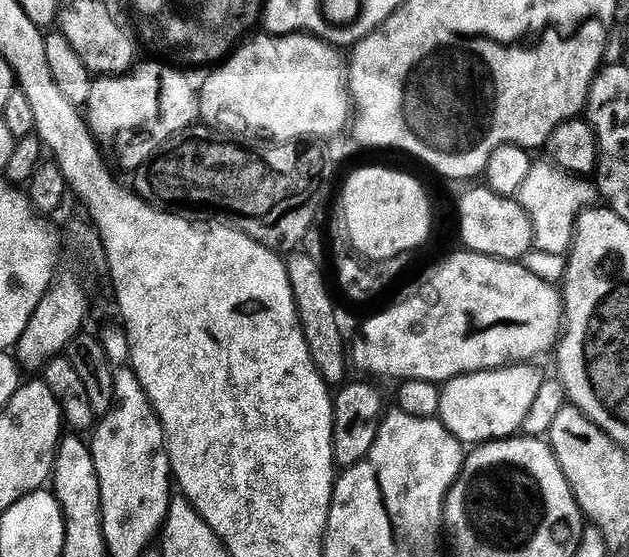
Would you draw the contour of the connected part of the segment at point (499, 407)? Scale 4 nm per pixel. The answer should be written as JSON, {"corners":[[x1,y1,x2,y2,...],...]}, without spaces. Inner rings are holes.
{"corners":[[510,365,450,379,440,388,439,421,465,445,512,439,529,419,541,395,541,375,533,365]]}

